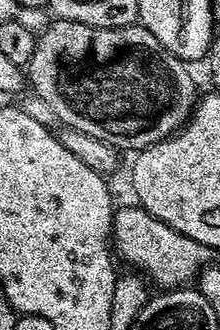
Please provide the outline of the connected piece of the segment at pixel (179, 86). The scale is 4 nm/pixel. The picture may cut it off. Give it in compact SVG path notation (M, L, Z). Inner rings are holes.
M57 19L46 24L45 28L37 33L35 51L27 66L27 81L31 89L37 92L38 99L62 121L60 123L62 126L83 131L103 143L112 145L118 151L124 151L124 149L140 151L147 148L148 145L154 145L156 141L163 141L166 137L171 137L174 133L184 129L185 122L192 117L199 100L199 92L197 93L197 85L193 82L192 75L185 69L188 69L186 62L180 61L175 55L167 52L163 43L159 43L159 39L155 39L155 35L151 35L151 31L147 31L139 23L127 27L91 27L87 23Z

